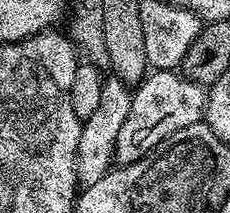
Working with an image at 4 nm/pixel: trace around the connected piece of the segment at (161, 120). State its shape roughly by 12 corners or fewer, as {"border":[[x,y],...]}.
{"border":[[154,70],[133,89],[117,163],[205,117],[205,87]]}

